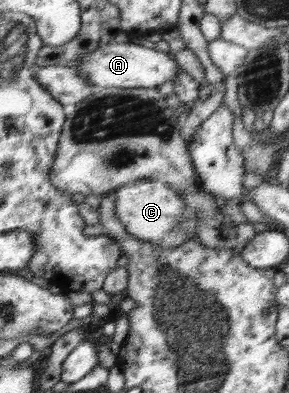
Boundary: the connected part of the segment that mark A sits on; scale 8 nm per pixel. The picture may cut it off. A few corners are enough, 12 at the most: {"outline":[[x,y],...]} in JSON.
{"outline":[[133,41],[84,55],[93,86],[159,88],[182,70],[173,54]]}

